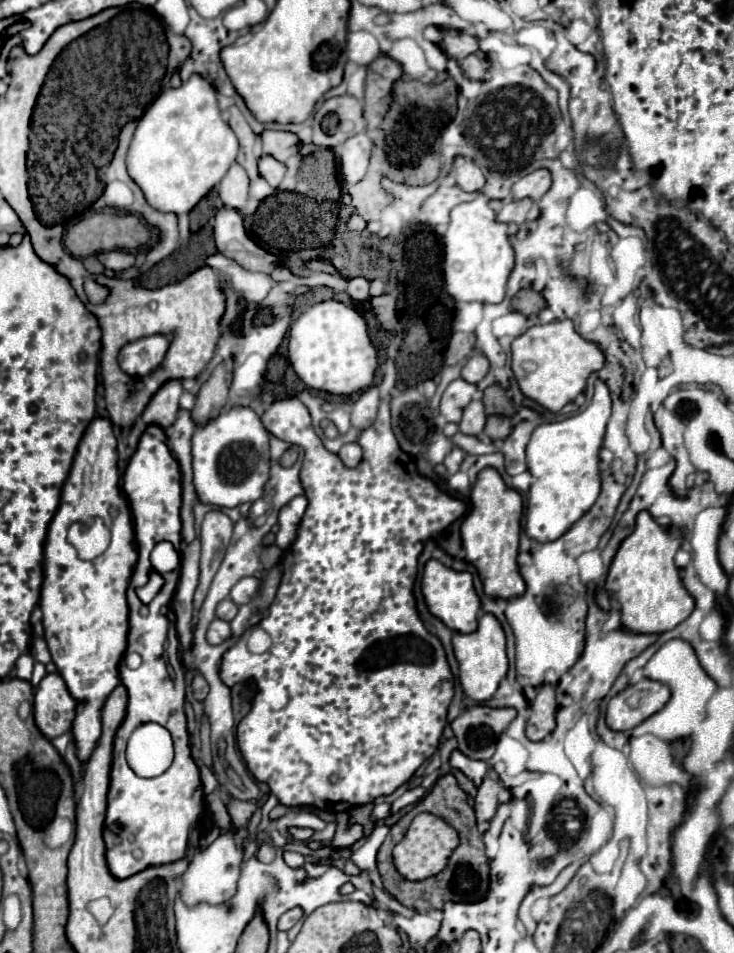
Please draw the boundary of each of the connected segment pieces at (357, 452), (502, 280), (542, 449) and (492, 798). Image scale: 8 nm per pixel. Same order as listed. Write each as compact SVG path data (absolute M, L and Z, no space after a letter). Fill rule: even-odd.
M347 443L339 451L339 459L345 467L357 467L361 461L361 447L357 443Z
M479 193L475 201L461 203L451 211L451 221L443 235L443 247L445 291L455 301L503 301L507 277L513 269L513 249L509 243L507 225L495 221L495 211L489 207L489 197Z
M603 381L595 383L591 405L563 421L539 425L527 445L527 467L535 481L527 497L525 533L539 543L559 539L579 517L583 517L597 501L601 491L599 449L605 437L605 425L611 417L611 397Z
M491 777L483 779L479 793L475 797L475 815L477 815L479 823L491 821L491 817L495 815L495 811L499 807L499 803L497 803L499 789L501 789L501 783L497 779L491 779Z

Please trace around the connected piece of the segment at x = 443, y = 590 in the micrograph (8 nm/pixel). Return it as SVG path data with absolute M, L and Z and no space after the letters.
M429 559L425 569L423 569L421 591L423 591L423 597L425 597L429 611L435 617L439 617L451 631L473 633L477 629L477 617L479 617L481 601L475 593L471 573L453 571L453 569L447 569L443 563L439 563L437 559Z

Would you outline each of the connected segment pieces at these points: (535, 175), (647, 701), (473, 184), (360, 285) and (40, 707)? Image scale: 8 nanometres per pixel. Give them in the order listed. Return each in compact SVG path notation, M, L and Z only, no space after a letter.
M537 169L513 185L513 199L519 201L529 197L537 201L549 191L549 187L551 187L551 173L547 169Z
M643 679L629 685L625 691L615 695L607 705L607 727L613 731L631 731L655 711L661 711L671 697L667 685Z
M467 161L461 167L457 167L455 169L455 179L457 179L457 185L467 193L481 191L481 187L485 185L485 177L473 161Z
M353 277L347 281L347 293L355 301L365 301L369 299L369 281L365 277Z
M59 673L45 675L35 691L35 725L47 739L55 739L71 729L75 717L75 699Z

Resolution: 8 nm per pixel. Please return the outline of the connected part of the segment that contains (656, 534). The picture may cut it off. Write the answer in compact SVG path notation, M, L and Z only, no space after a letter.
M647 511L637 515L635 529L619 545L605 579L607 593L619 601L623 629L631 633L663 633L679 625L695 609L695 601L685 591L679 569L673 563L679 545L681 533L663 531Z

